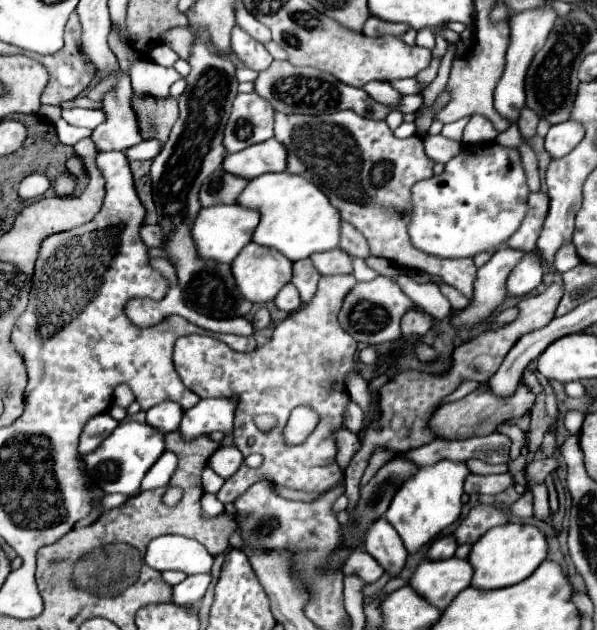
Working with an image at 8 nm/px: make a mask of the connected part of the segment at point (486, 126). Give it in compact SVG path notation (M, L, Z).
M472 115L464 127L464 143L488 143L496 141L498 135L500 133L494 129L492 121L488 121L484 115Z

